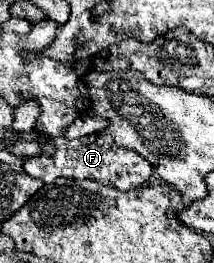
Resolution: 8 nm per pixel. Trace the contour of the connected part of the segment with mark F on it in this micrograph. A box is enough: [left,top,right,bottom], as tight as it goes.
[23,133,153,191]

